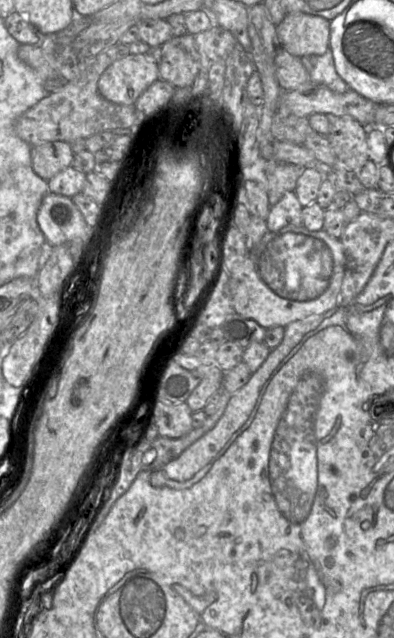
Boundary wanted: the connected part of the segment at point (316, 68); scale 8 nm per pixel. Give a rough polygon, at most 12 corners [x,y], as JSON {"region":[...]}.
{"region":[[330,49],[300,59],[312,84],[349,90],[336,72]]}

